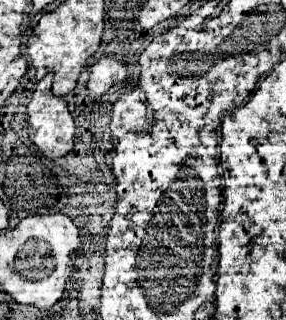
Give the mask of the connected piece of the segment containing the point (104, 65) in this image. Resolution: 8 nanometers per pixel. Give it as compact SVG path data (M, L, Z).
M101 59L95 65L91 65L91 77L89 77L89 95L93 99L101 99L101 95L115 83L121 83L127 79L125 65L115 59Z

